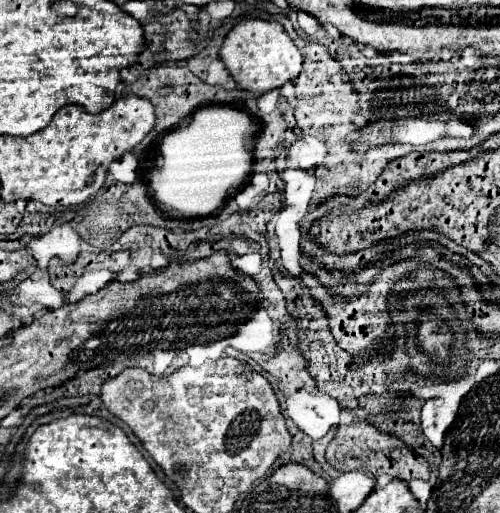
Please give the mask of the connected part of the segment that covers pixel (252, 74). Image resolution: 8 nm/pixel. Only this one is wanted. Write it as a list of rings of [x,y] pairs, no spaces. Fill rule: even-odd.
[[[256,18],[256,20],[242,20],[240,24],[236,24],[228,32],[220,48],[220,58],[228,68],[230,76],[236,80],[238,88],[248,90],[256,96],[262,96],[274,88],[282,88],[286,82],[298,78],[298,74],[302,72],[300,50],[288,38],[282,24],[274,20]]]

